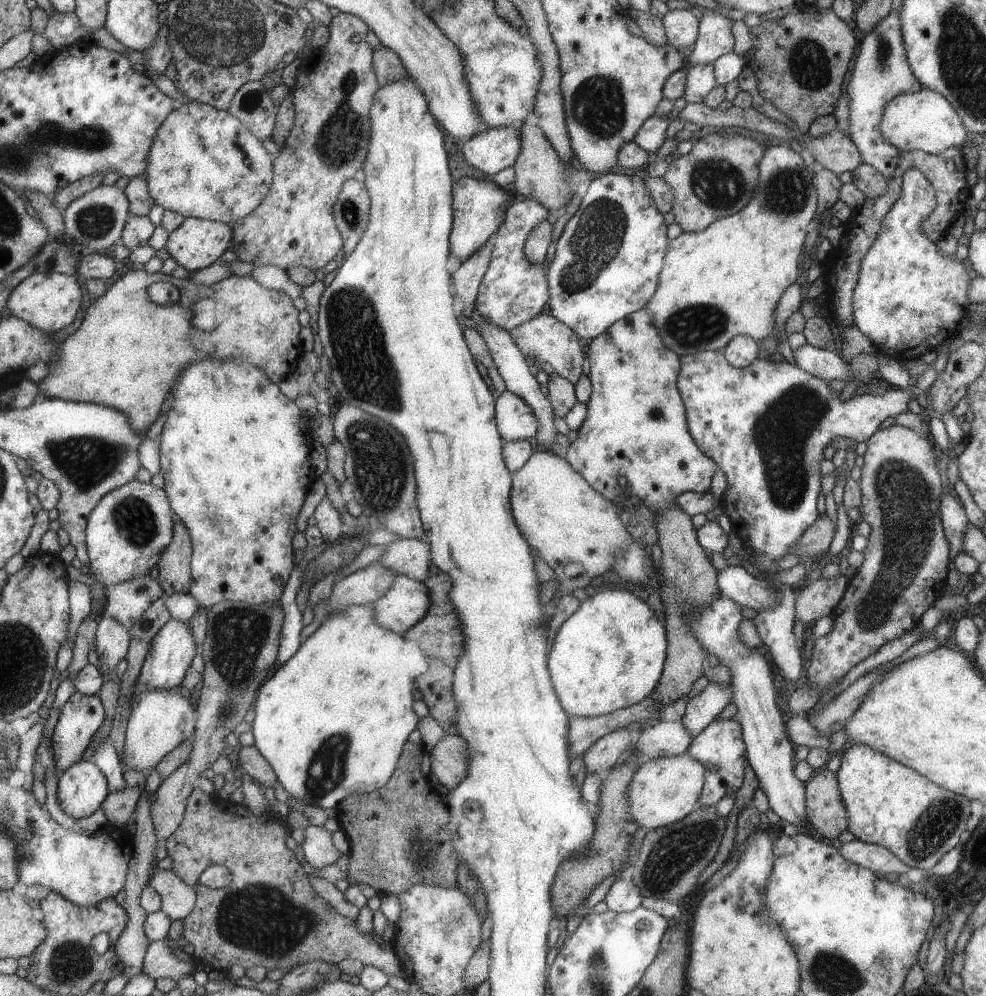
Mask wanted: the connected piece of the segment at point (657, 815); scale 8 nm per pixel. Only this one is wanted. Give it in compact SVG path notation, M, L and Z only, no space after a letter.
M686 752L670 757L647 759L635 769L627 787L628 809L631 819L639 827L656 829L683 818L698 806L701 786L705 782L704 766Z

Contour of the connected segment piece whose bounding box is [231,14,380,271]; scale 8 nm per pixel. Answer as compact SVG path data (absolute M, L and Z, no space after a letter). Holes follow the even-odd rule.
M337 14L333 20L330 20L328 26L329 36L327 43L316 49L311 49L307 54L307 58L303 59L302 64L299 66L298 73L294 81L294 85L291 87L289 94L292 96L294 112L294 123L292 128L287 134L284 143L282 144L281 152L276 154L274 160L274 184L270 188L269 195L266 199L262 200L262 203L255 208L249 215L244 216L241 220L233 223L234 238L231 243L231 250L235 252L235 256L239 260L243 260L243 252L247 256L247 260L251 260L254 266L259 265L273 265L279 267L284 271L289 270L291 267L307 267L312 271L321 270L329 260L333 258L340 258L342 248L342 237L338 231L338 227L334 221L333 206L335 198L337 198L337 192L341 188L341 184L347 180L347 178L353 178L355 170L361 168L363 160L365 160L365 154L367 154L367 140L369 140L369 120L367 120L367 110L369 110L369 102L371 102L371 96L378 90L380 84L377 84L378 76L373 72L374 54L373 50L369 48L369 44L363 42L363 37L359 44L353 44L349 42L349 34L351 30L341 30L341 14ZM331 158L351 158L351 160L343 160L339 164L335 164Z

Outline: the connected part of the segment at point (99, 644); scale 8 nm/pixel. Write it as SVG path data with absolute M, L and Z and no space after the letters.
M103 616L98 621L95 637L95 652L99 656L99 671L106 676L108 670L116 670L121 660L128 658L131 632L117 619Z

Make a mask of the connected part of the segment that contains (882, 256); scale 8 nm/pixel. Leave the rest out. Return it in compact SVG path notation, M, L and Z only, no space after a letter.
M911 167L902 176L902 192L897 202L882 220L882 228L869 250L862 256L858 270L858 283L853 290L852 316L855 328L867 336L881 355L892 359L915 359L917 354L935 349L951 339L960 329L968 304L969 276L965 266L954 254L944 255L937 245L922 231L922 222L936 205L933 185L923 173Z

